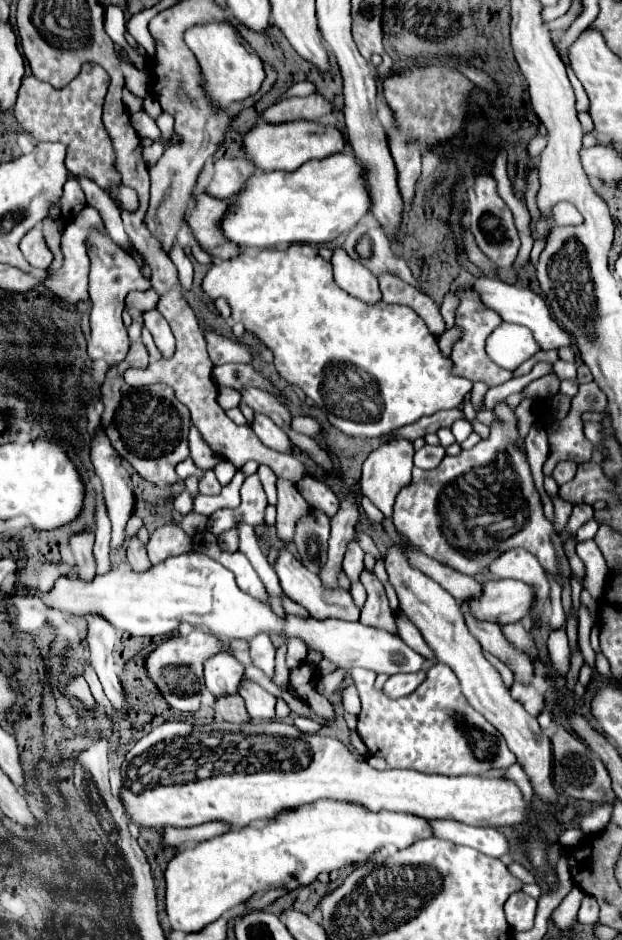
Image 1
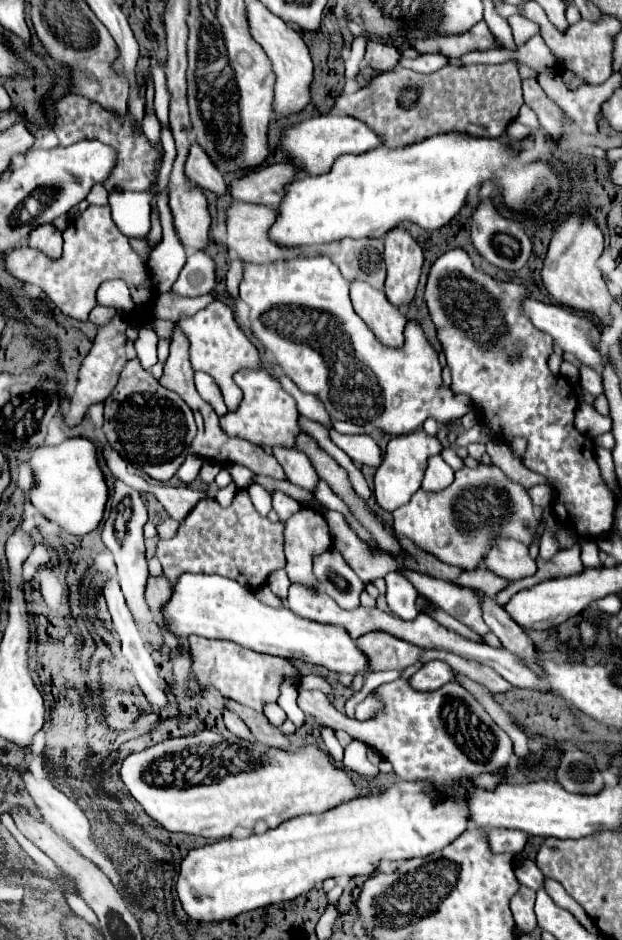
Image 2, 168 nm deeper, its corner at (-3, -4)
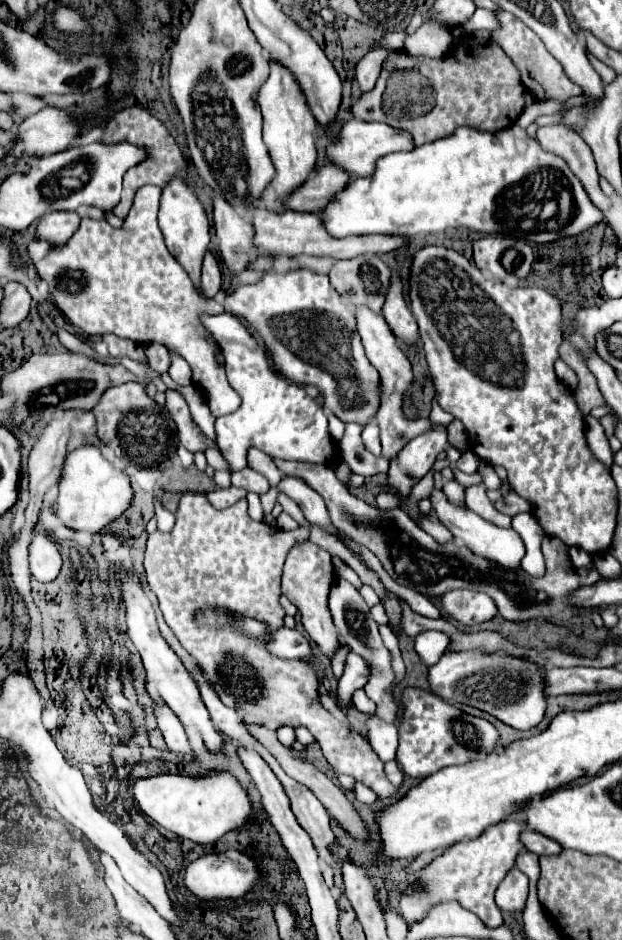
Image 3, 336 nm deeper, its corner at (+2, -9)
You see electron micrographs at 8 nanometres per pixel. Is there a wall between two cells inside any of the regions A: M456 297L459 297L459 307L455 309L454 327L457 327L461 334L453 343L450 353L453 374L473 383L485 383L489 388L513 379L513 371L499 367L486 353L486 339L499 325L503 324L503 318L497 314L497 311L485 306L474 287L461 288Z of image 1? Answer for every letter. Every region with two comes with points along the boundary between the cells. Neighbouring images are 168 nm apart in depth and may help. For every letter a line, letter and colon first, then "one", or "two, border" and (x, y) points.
A: one

